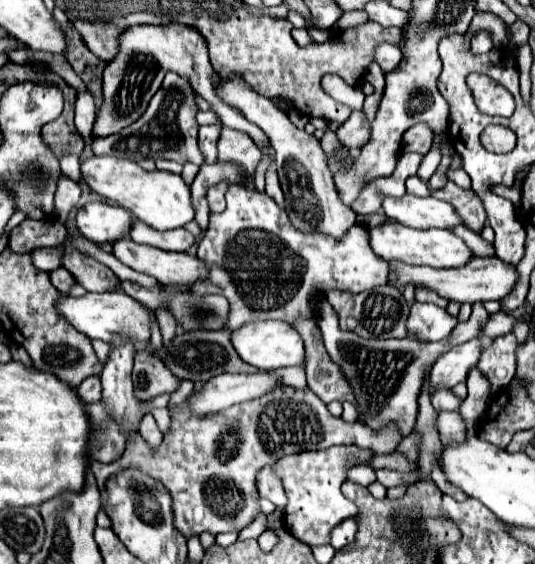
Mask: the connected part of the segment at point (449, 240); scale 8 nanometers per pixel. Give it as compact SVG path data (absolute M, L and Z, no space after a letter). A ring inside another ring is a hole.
M390 221L388 225L380 225L374 229L368 229L370 233L370 245L386 261L402 261L408 265L428 265L434 269L452 269L452 267L464 267L474 255L468 249L468 245L454 235L454 231L446 229L432 229L432 231L416 231L412 227L404 227L396 221Z

